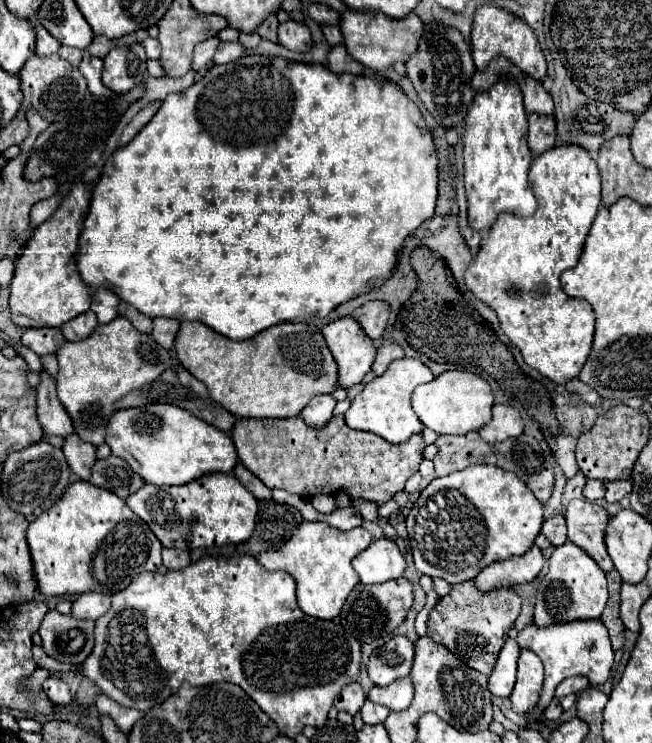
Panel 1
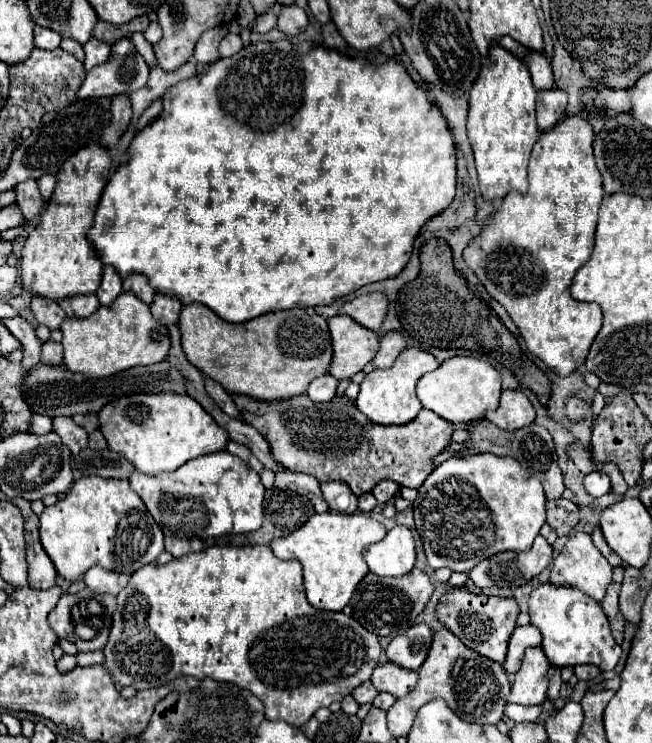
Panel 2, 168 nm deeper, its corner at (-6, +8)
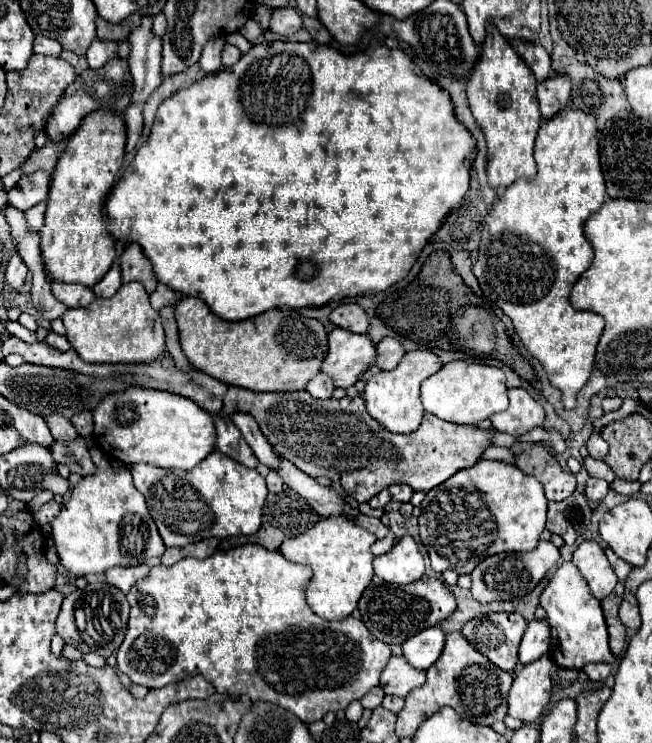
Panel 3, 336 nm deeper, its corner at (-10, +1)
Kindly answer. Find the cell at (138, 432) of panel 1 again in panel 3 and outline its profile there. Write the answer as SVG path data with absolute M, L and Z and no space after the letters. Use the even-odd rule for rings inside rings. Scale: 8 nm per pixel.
M128 388L126 392L110 394L106 400L102 400L94 408L94 438L98 446L108 454L110 458L134 466L134 464L150 464L166 470L192 470L196 464L200 464L210 452L214 452L214 420L206 410L198 408L196 402L192 402L186 396L172 394L172 392L158 392L158 390L146 390L146 388Z

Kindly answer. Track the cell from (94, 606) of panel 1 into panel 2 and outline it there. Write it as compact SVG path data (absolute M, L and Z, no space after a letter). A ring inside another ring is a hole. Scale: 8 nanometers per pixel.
M92 567L84 575L84 583L92 591L102 591L102 593L112 593L118 595L130 579L130 573L118 573L118 571L108 571L104 567Z

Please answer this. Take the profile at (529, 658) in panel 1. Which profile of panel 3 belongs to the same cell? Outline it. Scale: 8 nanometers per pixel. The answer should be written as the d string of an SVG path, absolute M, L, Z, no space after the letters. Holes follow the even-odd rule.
M542 656L520 668L508 692L508 714L524 722L538 720L552 696L552 674L556 666L550 656Z

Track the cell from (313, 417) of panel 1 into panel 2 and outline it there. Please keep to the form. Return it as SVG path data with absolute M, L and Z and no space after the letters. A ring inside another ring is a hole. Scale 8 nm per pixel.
M320 375L314 379L314 383L308 385L308 395L316 401L330 401L336 395L336 385L338 381L332 375Z

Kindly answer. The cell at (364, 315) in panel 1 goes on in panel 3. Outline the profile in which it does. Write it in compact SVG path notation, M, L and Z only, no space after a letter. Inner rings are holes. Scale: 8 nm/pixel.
M340 304L330 312L330 322L356 334L366 334L368 330L368 314L360 304Z

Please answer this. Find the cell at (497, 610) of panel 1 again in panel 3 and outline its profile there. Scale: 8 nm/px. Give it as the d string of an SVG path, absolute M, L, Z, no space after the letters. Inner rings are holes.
M490 612L468 620L462 628L466 640L498 668L512 672L518 662L518 644L526 620L516 612Z

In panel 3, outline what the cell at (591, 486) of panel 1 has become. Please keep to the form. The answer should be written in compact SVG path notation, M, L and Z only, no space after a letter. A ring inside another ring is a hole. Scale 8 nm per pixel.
M588 478L584 494L586 494L588 500L600 502L608 494L608 490L610 490L610 484L606 480L602 480L602 478Z

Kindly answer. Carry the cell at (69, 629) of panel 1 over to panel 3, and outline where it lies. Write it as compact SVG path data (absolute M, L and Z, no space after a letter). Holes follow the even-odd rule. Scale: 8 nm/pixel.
M106 582L90 584L90 586L86 586L86 590L74 590L72 594L68 594L64 598L64 604L62 604L62 610L60 610L58 618L62 618L62 616L64 618L74 618L76 608L86 610L86 616L88 616L86 636L82 636L78 632L78 636L62 636L62 638L74 638L74 642L68 640L68 644L78 644L80 642L80 646L82 646L82 642L86 642L88 650L92 648L92 652L102 654L104 658L112 656L118 650L118 646L122 644L124 634L126 634L126 624L128 624L128 600L126 600L126 594L116 590L114 586L108 586ZM80 636L82 636L82 640L80 640Z

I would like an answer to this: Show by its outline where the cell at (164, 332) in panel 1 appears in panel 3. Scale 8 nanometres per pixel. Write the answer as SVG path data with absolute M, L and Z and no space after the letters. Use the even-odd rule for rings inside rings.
M158 284L156 292L150 296L150 302L152 302L152 308L154 308L156 312L160 312L164 306L176 306L176 304L180 302L180 298L182 298L182 294L170 290L170 288L164 286L164 284Z

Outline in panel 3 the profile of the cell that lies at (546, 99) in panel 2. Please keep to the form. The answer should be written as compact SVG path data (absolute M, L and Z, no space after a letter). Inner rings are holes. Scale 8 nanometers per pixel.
M562 74L548 78L546 82L538 84L538 100L540 100L540 114L544 120L550 120L558 112L562 112L570 100L570 80Z

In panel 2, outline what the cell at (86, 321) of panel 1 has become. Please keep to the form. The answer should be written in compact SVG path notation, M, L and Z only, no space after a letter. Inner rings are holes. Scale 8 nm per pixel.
M94 293L90 295L72 295L62 299L60 307L66 311L68 317L88 317L92 311L96 311L100 307L98 297Z

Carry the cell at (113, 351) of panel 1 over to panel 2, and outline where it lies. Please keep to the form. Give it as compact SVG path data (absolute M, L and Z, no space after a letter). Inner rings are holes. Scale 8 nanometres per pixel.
M122 291L114 303L98 307L90 317L66 317L60 329L64 333L62 345L66 367L94 377L108 377L134 365L160 363L166 359L170 347L168 329L152 317L150 307L132 291Z

